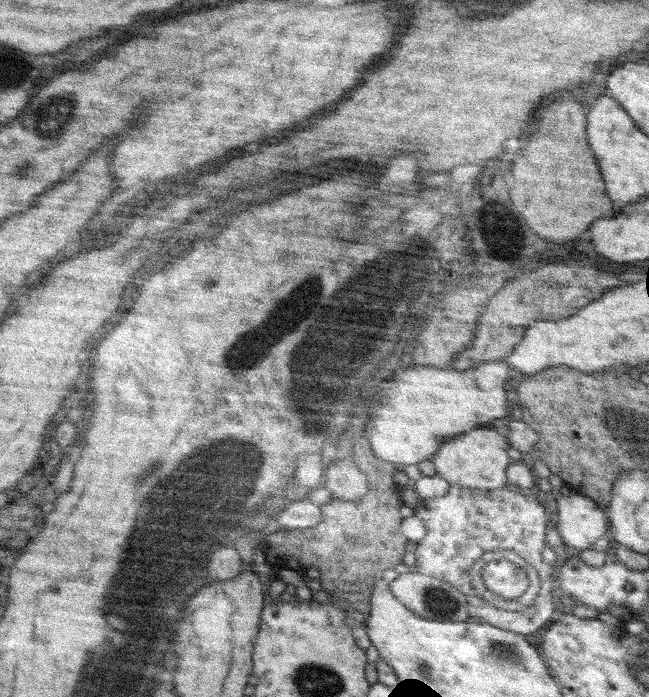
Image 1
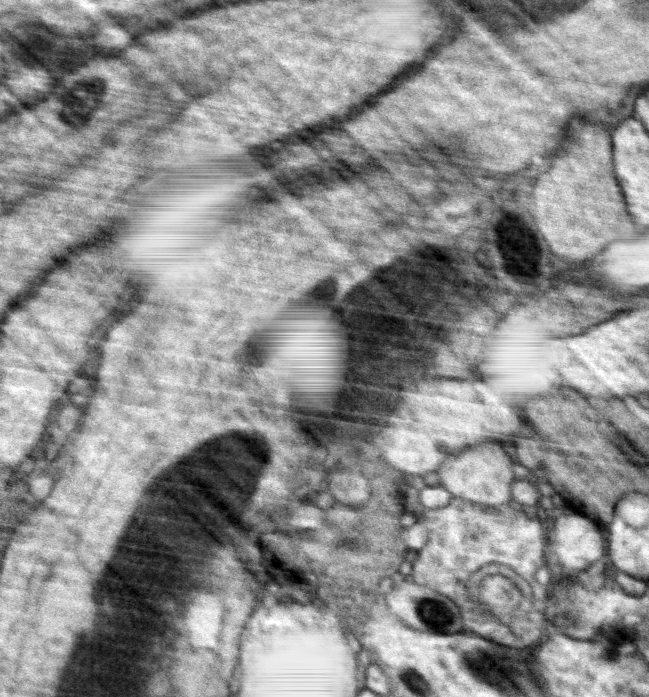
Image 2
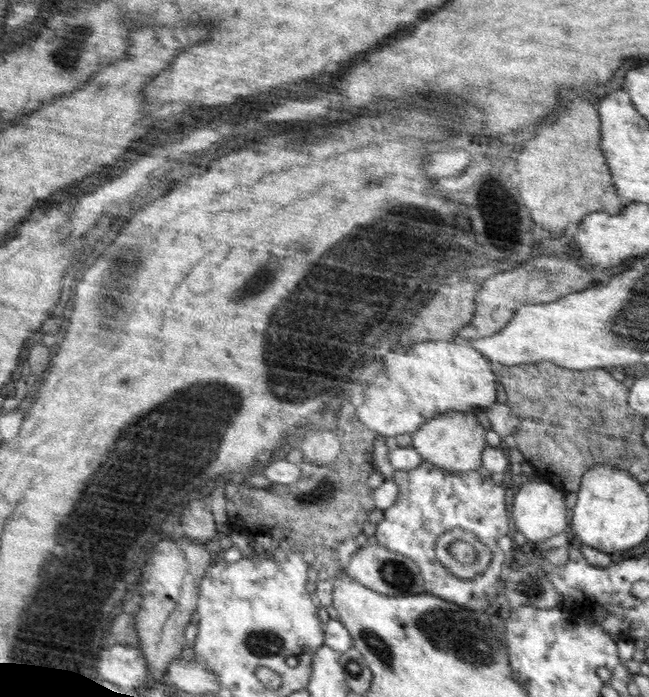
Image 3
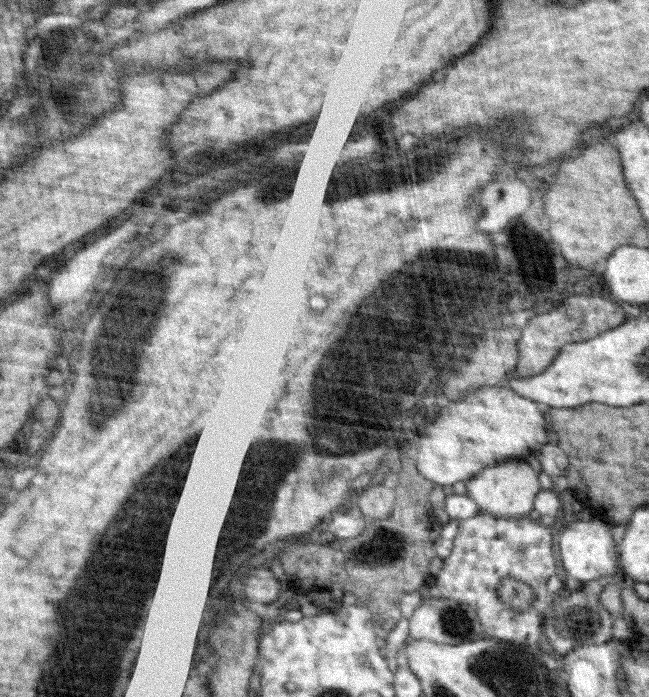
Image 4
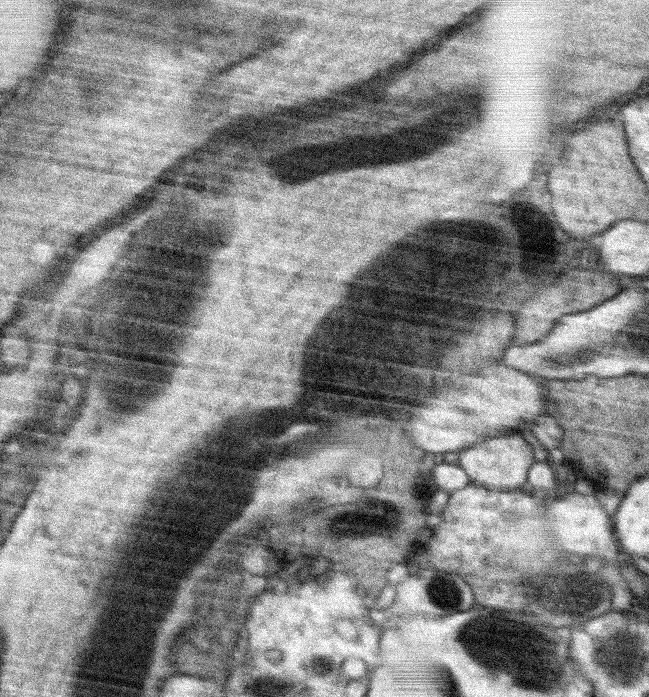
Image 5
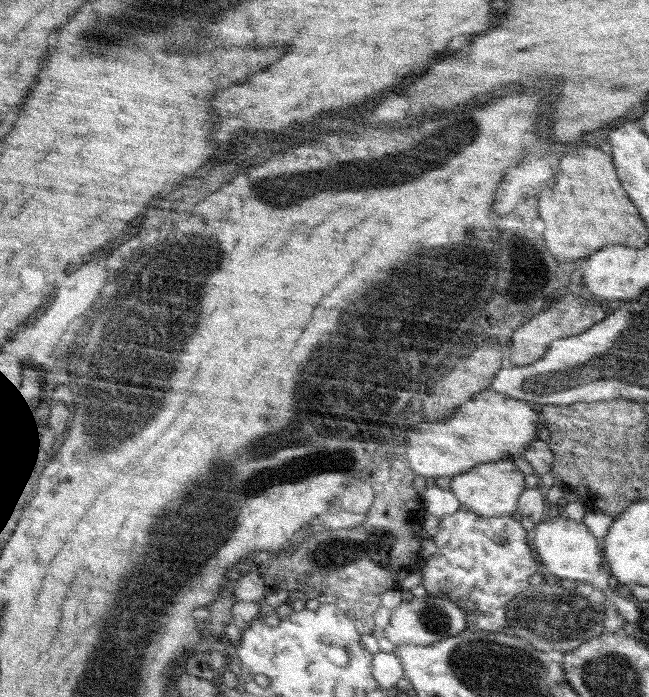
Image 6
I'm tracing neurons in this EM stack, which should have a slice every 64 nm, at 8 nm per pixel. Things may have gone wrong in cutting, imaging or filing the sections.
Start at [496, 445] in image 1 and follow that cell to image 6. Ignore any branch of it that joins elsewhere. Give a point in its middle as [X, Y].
[493, 490]

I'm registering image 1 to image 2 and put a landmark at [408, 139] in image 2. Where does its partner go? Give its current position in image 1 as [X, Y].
[383, 132]

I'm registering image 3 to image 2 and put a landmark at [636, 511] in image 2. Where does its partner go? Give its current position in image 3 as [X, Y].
[603, 482]

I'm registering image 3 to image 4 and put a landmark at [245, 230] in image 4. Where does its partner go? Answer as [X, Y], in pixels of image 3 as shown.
[242, 186]

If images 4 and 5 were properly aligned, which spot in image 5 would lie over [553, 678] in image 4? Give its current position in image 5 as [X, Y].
[549, 650]

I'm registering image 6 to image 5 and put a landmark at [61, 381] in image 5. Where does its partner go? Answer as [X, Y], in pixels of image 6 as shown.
[50, 407]

